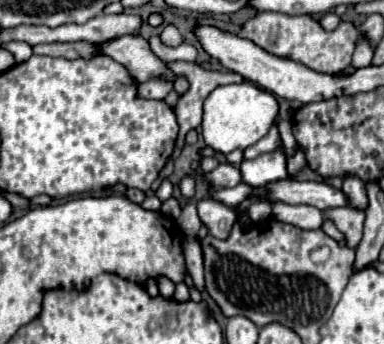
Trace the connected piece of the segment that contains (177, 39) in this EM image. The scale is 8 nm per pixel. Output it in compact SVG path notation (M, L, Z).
M165 25L163 33L161 33L161 41L165 45L169 45L169 47L179 47L183 43L183 37L181 37L181 33L173 25Z

